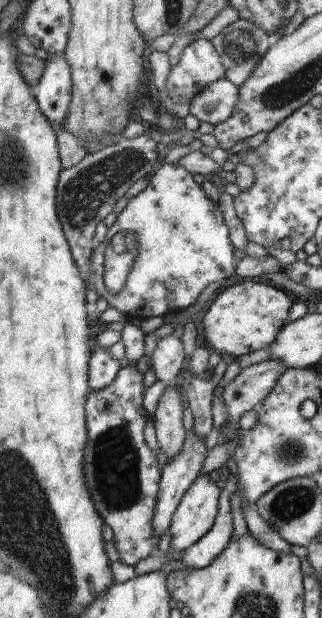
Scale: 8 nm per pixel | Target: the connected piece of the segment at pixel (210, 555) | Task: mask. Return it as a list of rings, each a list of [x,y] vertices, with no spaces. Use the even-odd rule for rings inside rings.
[[[230,476],[224,488],[224,493],[219,498],[217,516],[210,531],[196,541],[193,546],[180,552],[180,561],[184,563],[186,568],[204,569],[208,567],[222,553],[222,550],[228,545],[230,538],[233,536],[230,499],[227,494],[238,491],[234,476]]]

